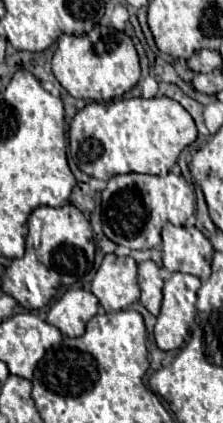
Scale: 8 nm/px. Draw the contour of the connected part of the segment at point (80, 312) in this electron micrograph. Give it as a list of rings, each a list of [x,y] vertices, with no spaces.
[[[67,290],[47,312],[47,322],[69,338],[83,336],[85,324],[99,310],[99,300],[87,290]]]

